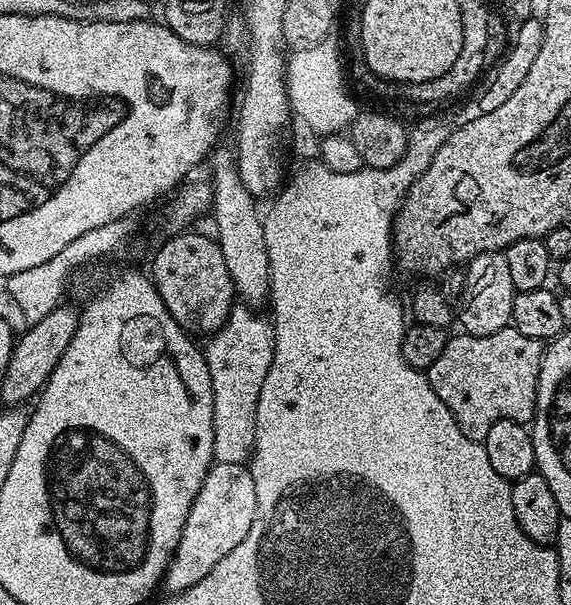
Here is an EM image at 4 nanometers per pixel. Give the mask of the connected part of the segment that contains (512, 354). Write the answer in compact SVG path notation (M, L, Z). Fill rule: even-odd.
M512 325L489 336L473 336L462 332L448 337L437 360L426 370L433 392L453 412L461 432L469 440L482 442L497 420L513 420L524 424L535 417L535 393L539 383L539 365L544 343L538 338L521 336Z

